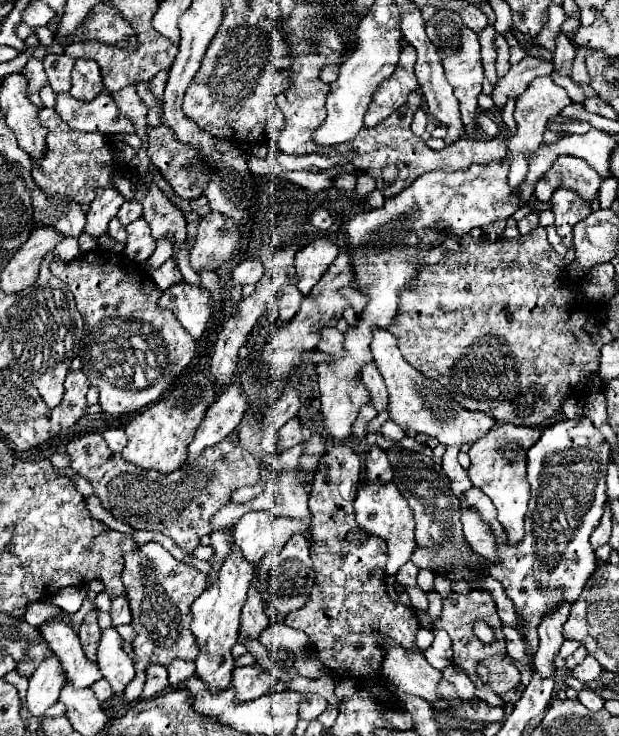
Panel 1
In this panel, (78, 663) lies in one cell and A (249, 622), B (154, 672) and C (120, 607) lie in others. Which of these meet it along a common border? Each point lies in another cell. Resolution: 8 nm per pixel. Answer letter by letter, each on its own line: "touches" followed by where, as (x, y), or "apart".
A: apart
B: apart
C: apart

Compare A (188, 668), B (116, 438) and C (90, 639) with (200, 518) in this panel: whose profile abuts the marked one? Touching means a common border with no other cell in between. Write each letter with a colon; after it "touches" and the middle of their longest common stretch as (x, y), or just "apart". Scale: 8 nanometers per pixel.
A: apart
B: touches (107, 445)
C: apart

